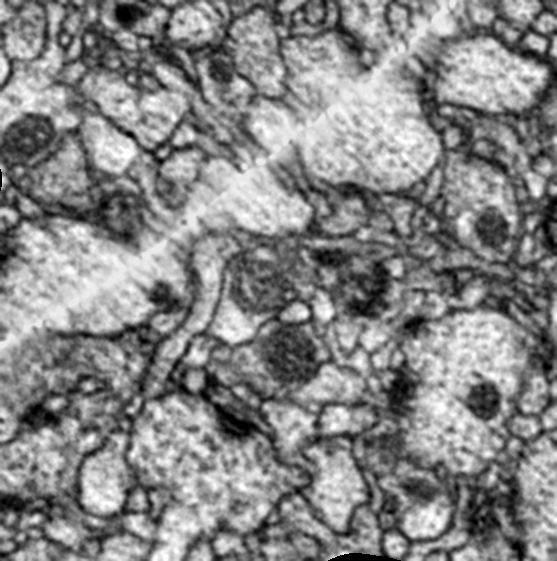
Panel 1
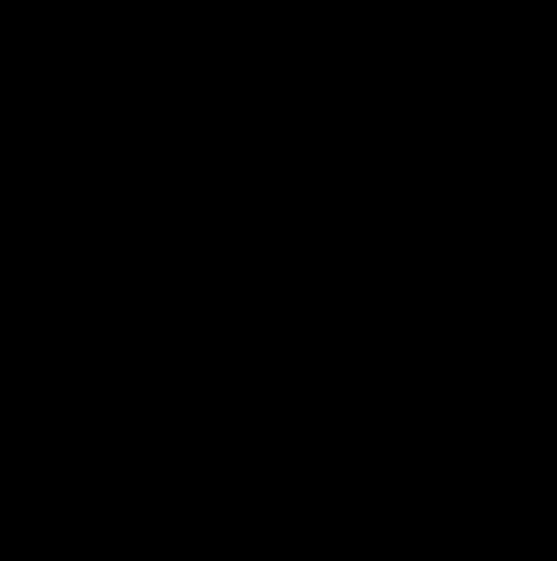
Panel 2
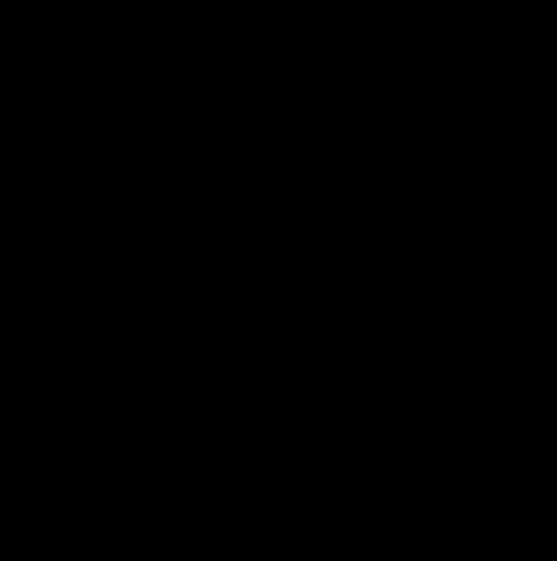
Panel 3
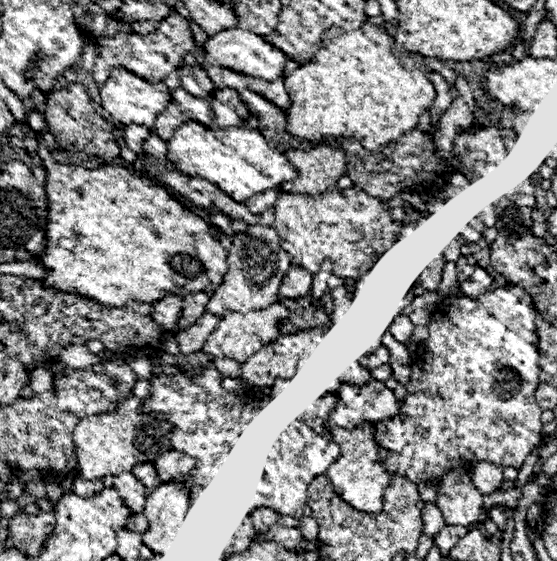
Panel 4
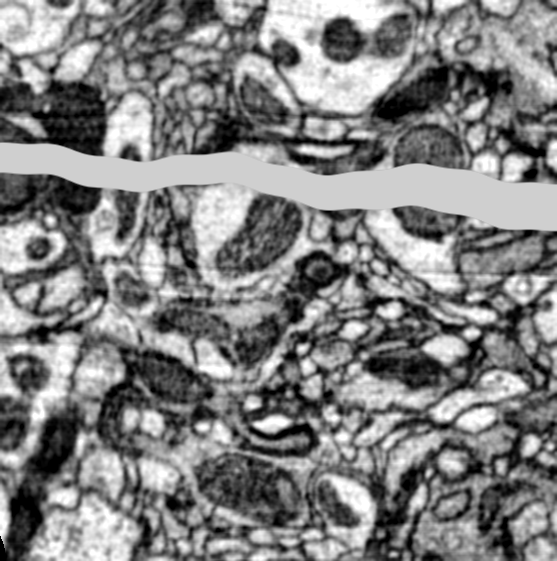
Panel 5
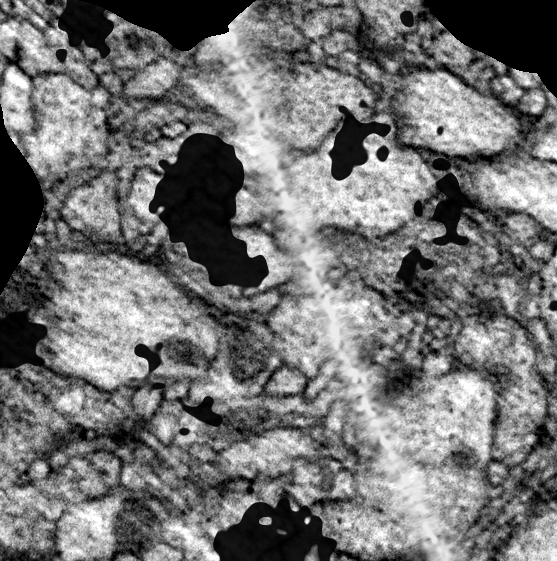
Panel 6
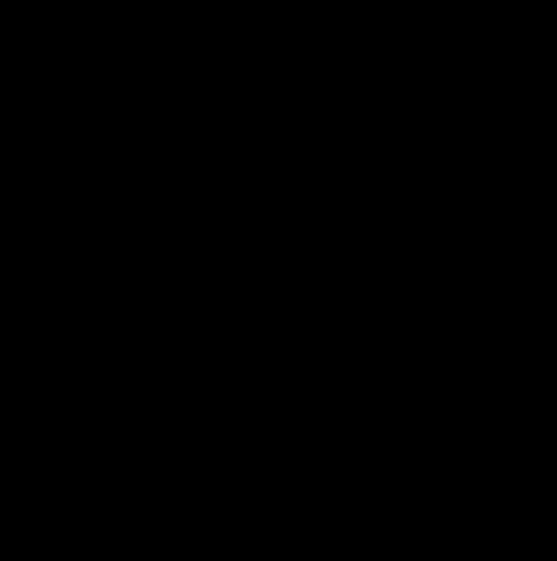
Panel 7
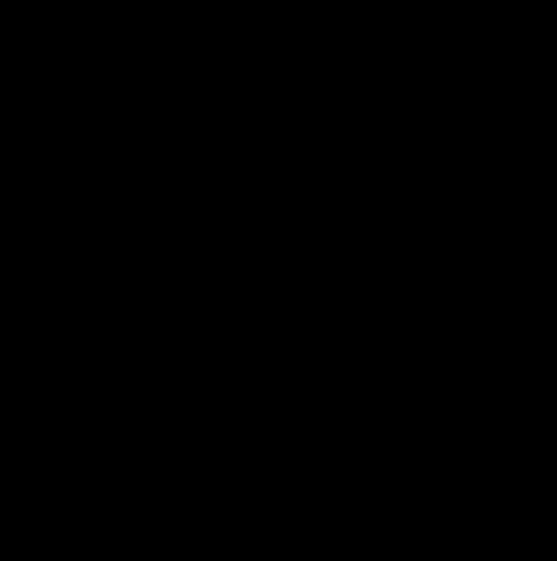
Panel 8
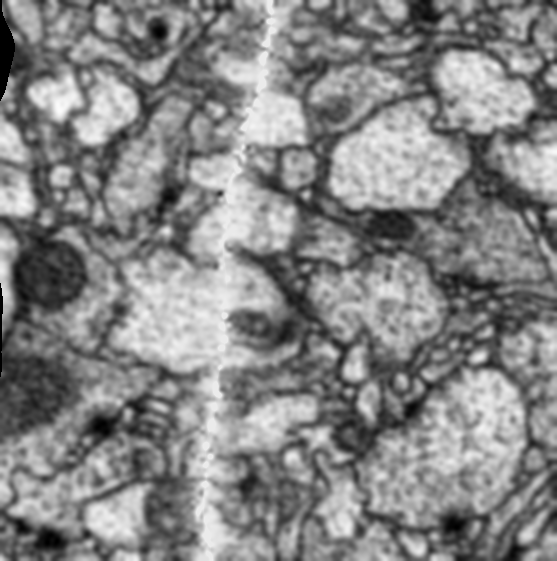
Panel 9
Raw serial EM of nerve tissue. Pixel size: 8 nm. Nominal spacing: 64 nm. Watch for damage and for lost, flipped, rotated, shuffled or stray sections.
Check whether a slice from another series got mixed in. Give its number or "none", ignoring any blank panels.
5

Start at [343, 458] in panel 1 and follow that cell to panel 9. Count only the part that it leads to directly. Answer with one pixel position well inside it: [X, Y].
[338, 509]

